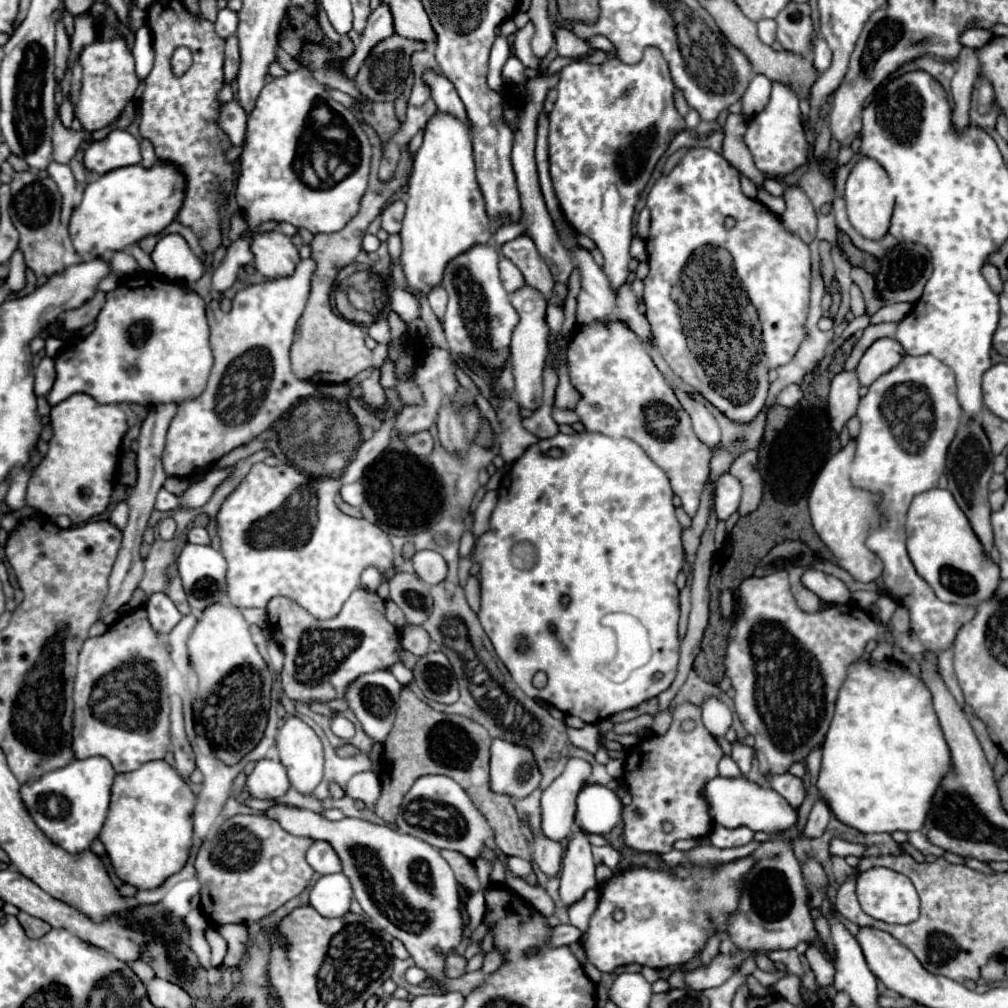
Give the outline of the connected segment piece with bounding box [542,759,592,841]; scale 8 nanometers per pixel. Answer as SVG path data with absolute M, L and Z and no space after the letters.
M568 759L564 773L542 793L542 833L552 841L564 841L574 829L576 797L592 767L582 759Z

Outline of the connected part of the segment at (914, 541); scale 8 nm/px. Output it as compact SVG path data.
M934 487L912 499L906 519L908 535L908 555L916 567L916 573L934 589L936 597L946 603L978 605L1000 581L1000 569L980 551L980 541L972 535L972 527L966 515L956 507L952 493L948 489Z

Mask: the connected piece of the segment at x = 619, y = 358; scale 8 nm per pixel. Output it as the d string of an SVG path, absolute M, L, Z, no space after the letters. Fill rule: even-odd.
M624 323L580 327L568 347L568 371L572 385L582 393L576 407L580 423L592 433L636 441L666 471L674 493L682 499L682 509L694 517L708 479L712 449L696 437L688 413L636 335Z

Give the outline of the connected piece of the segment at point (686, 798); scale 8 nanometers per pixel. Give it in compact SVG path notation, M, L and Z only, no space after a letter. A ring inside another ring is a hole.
M680 705L672 711L672 725L668 729L668 733L664 735L652 735L648 739L642 739L636 747L628 749L628 757L624 763L624 783L628 785L630 791L630 799L632 803L624 807L624 837L626 843L632 849L638 851L648 851L648 853L666 853L672 849L672 843L678 839L690 839L690 837L702 837L708 835L712 831L712 819L708 815L708 807L704 803L704 799L700 797L700 791L704 787L704 783L712 777L718 775L718 761L722 757L722 749L716 743L714 735L708 733L708 729L704 727L702 719L700 719L700 707L698 705ZM684 721L694 721L696 727L692 731L684 731L682 723ZM664 821L672 823L672 831L664 833L662 825Z

